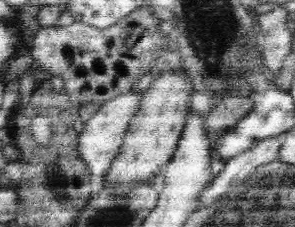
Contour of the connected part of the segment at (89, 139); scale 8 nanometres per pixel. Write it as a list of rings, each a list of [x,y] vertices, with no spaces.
[[[130,91],[120,95],[118,98],[108,100],[84,123],[83,131],[77,136],[77,152],[80,160],[88,166],[90,174],[104,177],[108,173],[108,169],[112,166],[113,160],[122,145],[128,124],[131,123],[131,119],[139,111],[142,97],[144,97],[144,93]]]

